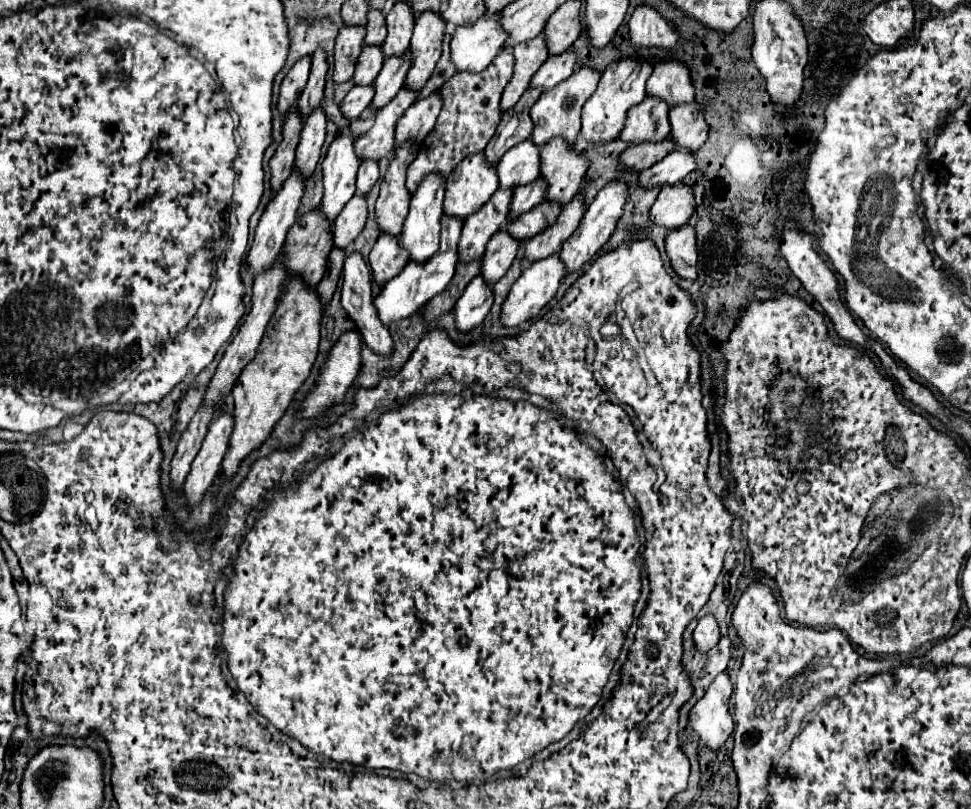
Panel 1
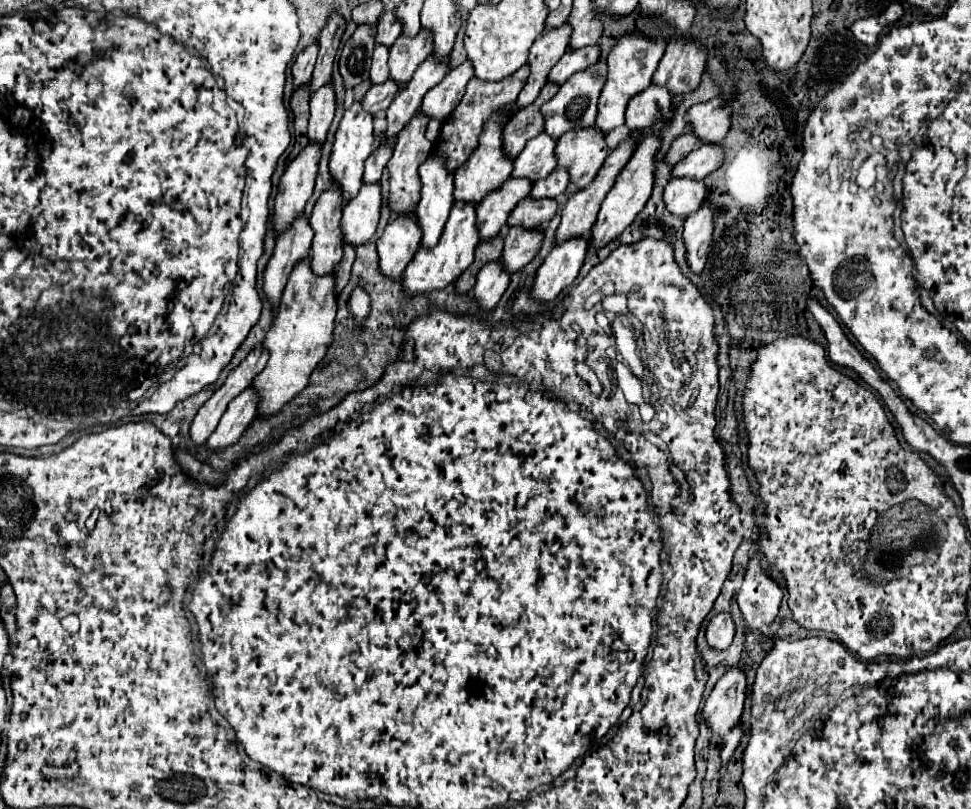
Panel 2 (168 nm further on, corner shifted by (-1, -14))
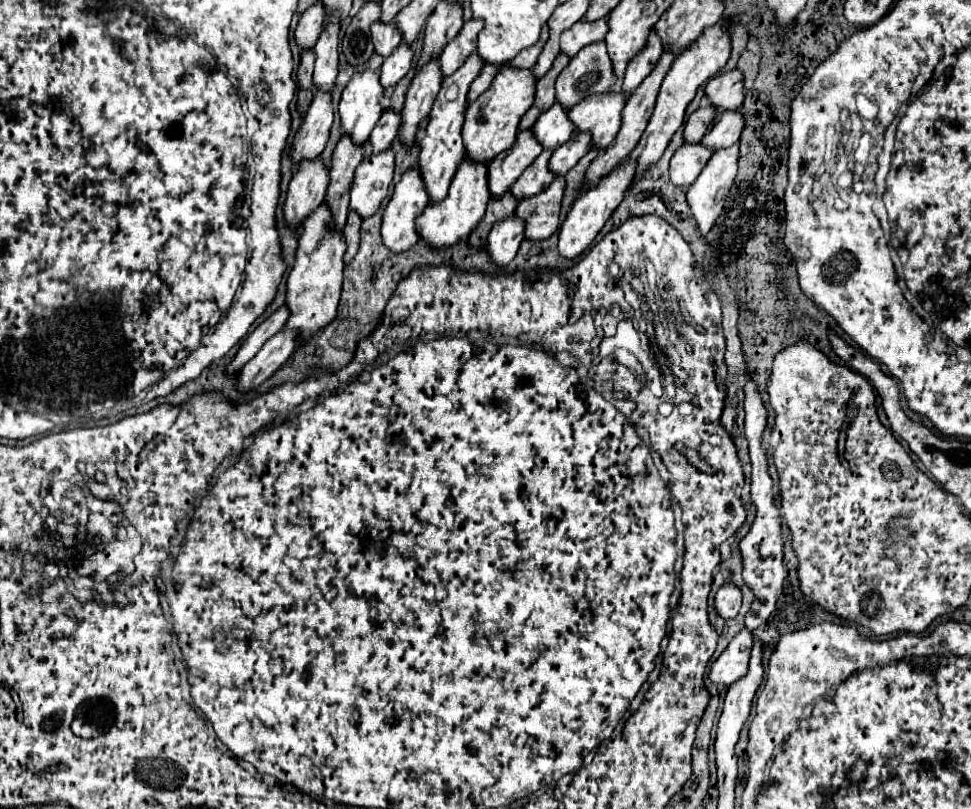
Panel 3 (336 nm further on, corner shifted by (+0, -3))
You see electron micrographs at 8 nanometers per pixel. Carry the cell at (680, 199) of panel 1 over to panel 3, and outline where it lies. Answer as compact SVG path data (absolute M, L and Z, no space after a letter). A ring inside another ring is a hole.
M682 143L670 161L670 179L674 185L690 187L710 159L712 149L702 143Z

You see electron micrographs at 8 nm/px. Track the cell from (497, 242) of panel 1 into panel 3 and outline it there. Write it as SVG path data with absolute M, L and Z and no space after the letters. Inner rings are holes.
M558 175L542 193L522 199L516 207L516 215L526 221L526 239L548 239L560 225L560 205L566 191L566 181Z

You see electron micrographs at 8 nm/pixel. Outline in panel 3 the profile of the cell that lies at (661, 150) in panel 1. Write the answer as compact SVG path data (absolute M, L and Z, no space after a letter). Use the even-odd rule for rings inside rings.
M706 105L706 107L696 109L688 117L688 125L684 129L684 141L700 141L706 135L708 125L712 123L714 117L716 117L716 107L714 105Z

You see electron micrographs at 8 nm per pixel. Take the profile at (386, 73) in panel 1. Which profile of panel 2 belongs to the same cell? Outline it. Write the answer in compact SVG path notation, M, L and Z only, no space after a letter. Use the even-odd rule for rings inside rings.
M421 30L417 38L399 36L395 46L391 46L391 56L389 56L391 80L397 86L409 82L419 64L423 64L429 54L431 54L431 42L427 42L427 30Z

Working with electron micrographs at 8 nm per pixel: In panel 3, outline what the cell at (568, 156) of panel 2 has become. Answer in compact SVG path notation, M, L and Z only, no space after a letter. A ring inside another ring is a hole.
M606 91L602 95L590 95L588 99L582 99L578 105L570 109L570 119L576 123L578 131L590 131L592 133L592 145L594 147L608 147L622 125L622 109L626 105L626 93L624 91Z

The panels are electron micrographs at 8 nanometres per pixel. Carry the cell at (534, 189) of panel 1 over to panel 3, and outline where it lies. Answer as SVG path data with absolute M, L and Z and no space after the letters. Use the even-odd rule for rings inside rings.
M576 131L572 139L568 139L564 145L560 145L552 159L550 159L550 171L554 175L566 175L586 153L590 151L590 133L588 131Z

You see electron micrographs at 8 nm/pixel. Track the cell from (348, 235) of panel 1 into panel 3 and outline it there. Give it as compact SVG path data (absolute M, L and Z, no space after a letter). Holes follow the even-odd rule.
M386 149L366 157L354 175L350 209L358 211L364 219L374 215L384 197L388 195L388 187L394 175L394 151Z

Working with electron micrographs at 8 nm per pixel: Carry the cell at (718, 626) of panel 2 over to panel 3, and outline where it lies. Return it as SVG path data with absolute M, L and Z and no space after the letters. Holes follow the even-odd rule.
M726 583L718 589L716 593L716 611L720 617L724 619L734 619L740 611L740 603L742 603L742 591L734 585L734 583Z

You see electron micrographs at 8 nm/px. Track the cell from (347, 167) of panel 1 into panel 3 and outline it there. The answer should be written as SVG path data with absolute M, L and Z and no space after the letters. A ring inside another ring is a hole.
M368 67L354 73L350 83L342 91L342 133L348 133L354 143L362 145L370 137L370 131L382 115L382 95L384 87L380 85L380 73Z

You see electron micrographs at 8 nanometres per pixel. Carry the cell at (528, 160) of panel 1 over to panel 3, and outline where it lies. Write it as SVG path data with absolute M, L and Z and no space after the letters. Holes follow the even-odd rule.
M554 103L546 113L542 113L542 117L538 117L532 129L544 149L558 149L572 137L576 125L570 121L568 109L560 103Z

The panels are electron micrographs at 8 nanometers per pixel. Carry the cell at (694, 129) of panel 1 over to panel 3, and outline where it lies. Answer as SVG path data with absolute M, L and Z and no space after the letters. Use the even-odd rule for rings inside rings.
M740 69L718 73L706 85L706 97L718 111L740 109L744 103L744 75Z

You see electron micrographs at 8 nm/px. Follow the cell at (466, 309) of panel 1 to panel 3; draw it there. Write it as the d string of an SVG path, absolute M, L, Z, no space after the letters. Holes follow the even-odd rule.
M510 215L500 223L494 223L488 235L488 251L498 267L506 267L514 259L522 239L524 239L524 221L518 219L516 215Z

